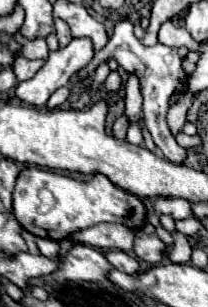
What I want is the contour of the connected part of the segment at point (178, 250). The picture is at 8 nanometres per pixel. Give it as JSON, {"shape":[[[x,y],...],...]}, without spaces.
{"shape":[[[177,233],[173,241],[175,243],[173,243],[171,251],[169,251],[169,259],[173,263],[189,263],[191,261],[191,245],[189,245],[187,237],[181,235],[181,233]]]}

